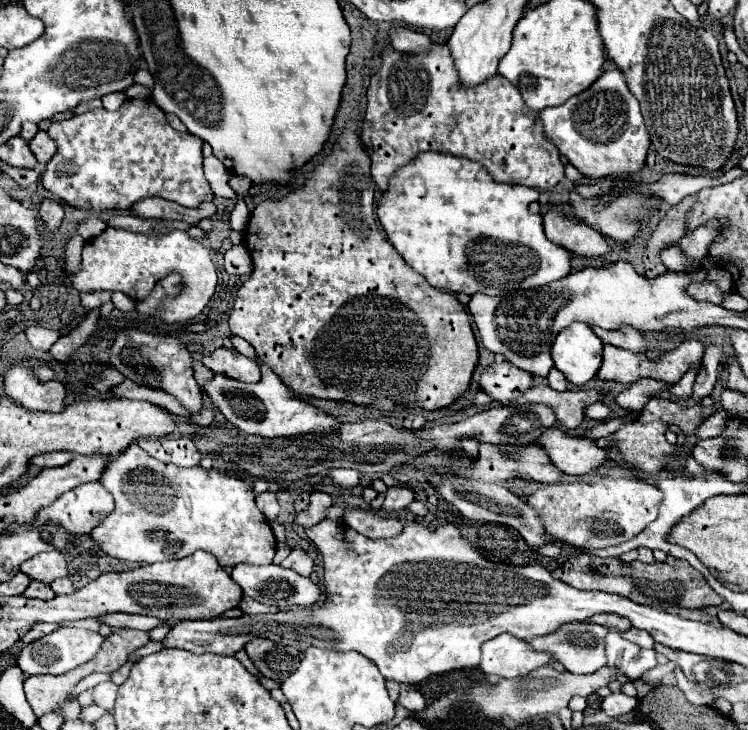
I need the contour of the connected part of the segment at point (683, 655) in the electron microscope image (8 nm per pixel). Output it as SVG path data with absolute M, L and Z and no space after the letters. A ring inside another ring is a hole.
M656 644L654 650L660 652L660 654L664 654L668 660L676 662L676 664L682 668L682 672L686 674L688 680L694 680L694 678L692 678L692 666L698 664L698 662L702 662L702 660L706 660L704 656L698 656L698 654L692 654L692 652L682 652L682 650L678 652L678 650L672 650L672 648L662 646L662 644Z

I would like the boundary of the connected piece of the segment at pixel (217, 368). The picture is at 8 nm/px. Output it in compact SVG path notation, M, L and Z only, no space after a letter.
M218 348L210 356L204 356L204 366L208 366L214 374L224 374L228 378L254 384L260 380L260 368L254 360L242 356L236 350Z

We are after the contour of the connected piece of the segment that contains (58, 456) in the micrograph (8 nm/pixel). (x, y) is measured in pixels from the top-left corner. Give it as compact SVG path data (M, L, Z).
M48 452L40 454L38 458L32 458L32 464L40 468L54 468L54 466L66 466L68 462L72 462L72 458L74 458L72 452Z

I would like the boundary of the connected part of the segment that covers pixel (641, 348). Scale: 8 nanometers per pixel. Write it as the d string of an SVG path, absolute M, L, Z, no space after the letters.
M626 326L624 330L602 330L602 328L594 328L596 336L604 342L604 344L612 344L624 350L632 350L636 354L646 354L648 352L648 340L644 338L642 332L632 330L630 326Z

